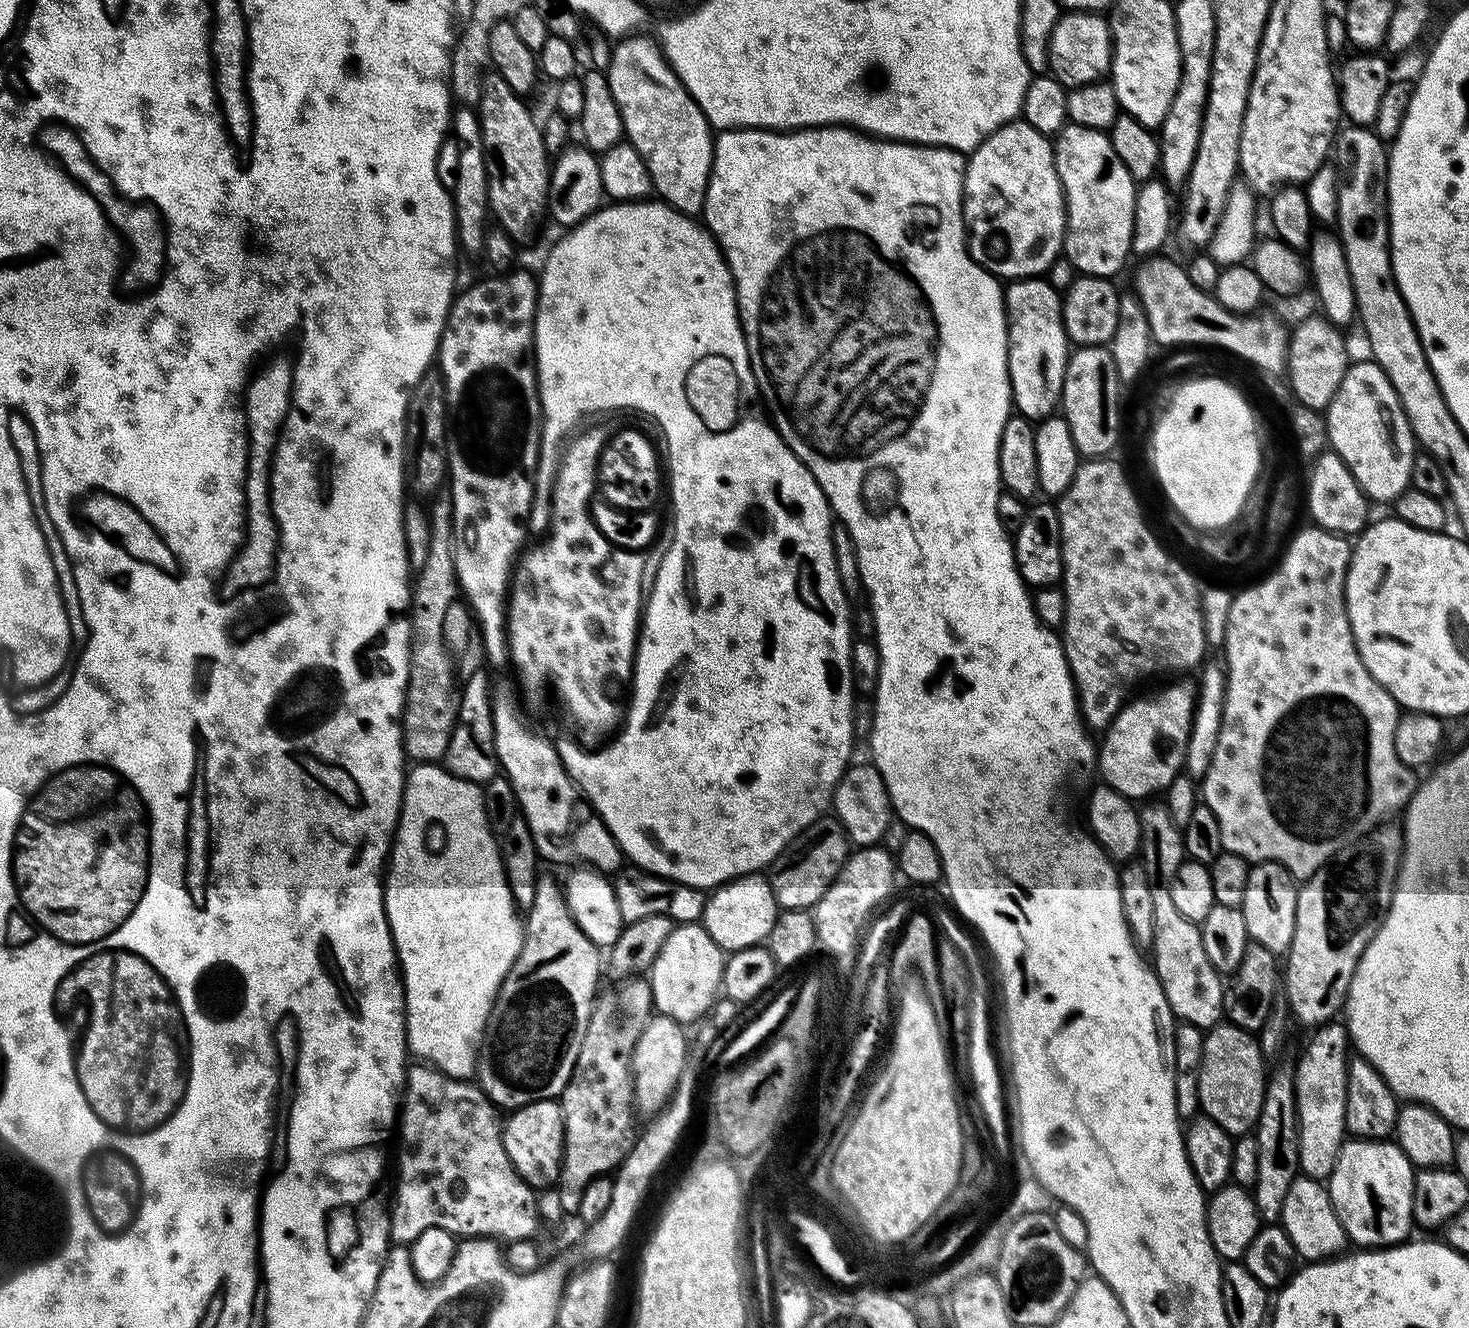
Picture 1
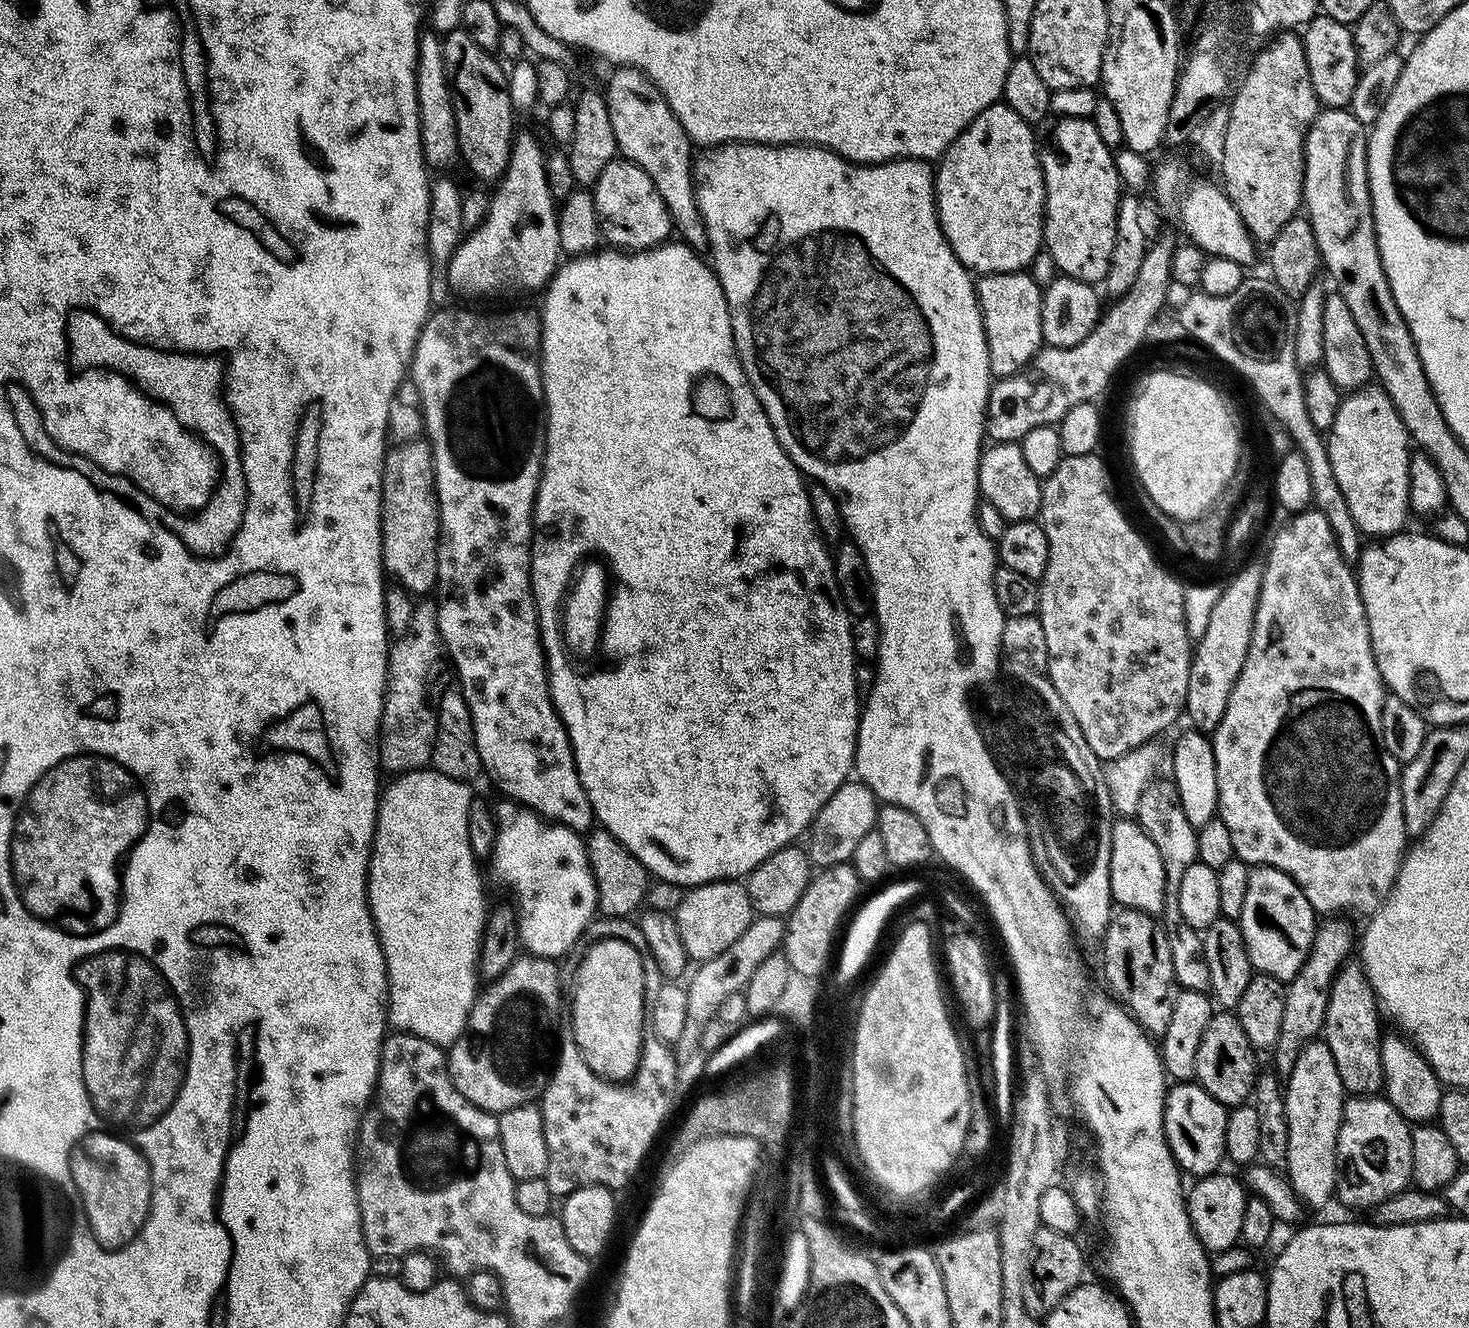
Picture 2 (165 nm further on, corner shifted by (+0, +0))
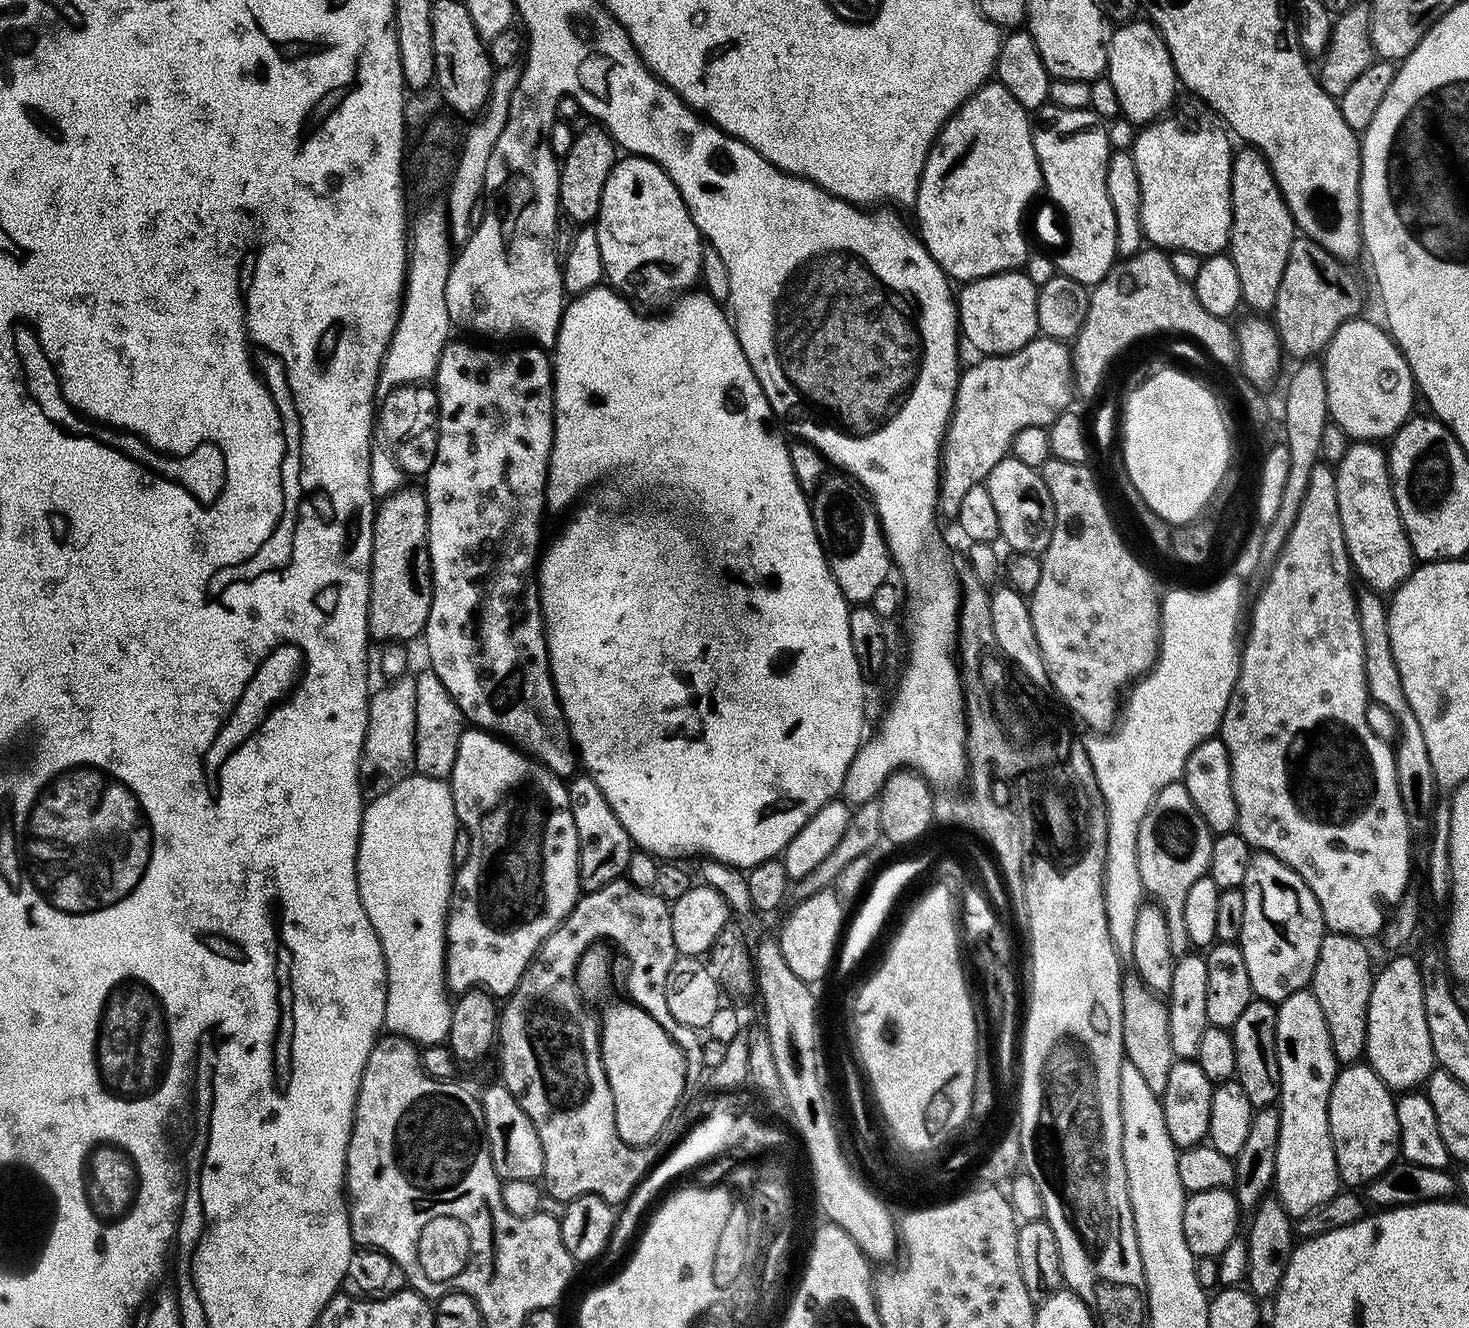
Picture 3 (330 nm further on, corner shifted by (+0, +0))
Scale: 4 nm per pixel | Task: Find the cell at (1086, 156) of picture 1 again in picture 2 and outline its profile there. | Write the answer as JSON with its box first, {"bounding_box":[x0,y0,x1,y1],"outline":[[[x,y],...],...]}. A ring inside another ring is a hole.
{"bounding_box":[1038,116,1122,286],"outline":[[[1056,116],[1044,130],[1044,136],[1042,132],[1038,144],[1040,168],[1044,171],[1043,247],[1054,258],[1057,269],[1063,275],[1093,286],[1099,285],[1106,270],[1110,270],[1110,250],[1114,250],[1116,215],[1122,195],[1113,149],[1108,148],[1102,138],[1098,138],[1098,130],[1092,125],[1091,119]]]}

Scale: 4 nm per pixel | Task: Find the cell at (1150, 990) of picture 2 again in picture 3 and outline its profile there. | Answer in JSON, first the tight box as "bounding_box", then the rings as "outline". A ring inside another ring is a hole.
{"bounding_box":[1122,975,1174,1097],"outline":[[[1130,975],[1122,983],[1122,1034],[1124,1035],[1124,1055],[1127,1063],[1142,1073],[1142,1079],[1150,1085],[1154,1094],[1163,1097],[1166,1082],[1170,1082],[1170,1070],[1174,1063],[1170,1046],[1170,1018],[1168,1005],[1155,992],[1143,984],[1139,976]]]}

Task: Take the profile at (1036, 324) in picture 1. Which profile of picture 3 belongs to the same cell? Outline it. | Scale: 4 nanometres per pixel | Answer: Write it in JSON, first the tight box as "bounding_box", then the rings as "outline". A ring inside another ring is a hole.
{"bounding_box":[958,270,1040,356],"outline":[[[1022,270],[999,272],[993,276],[983,276],[981,280],[969,280],[958,292],[958,328],[964,336],[984,356],[1005,356],[1022,350],[1040,332],[1038,326],[1038,286]]]}

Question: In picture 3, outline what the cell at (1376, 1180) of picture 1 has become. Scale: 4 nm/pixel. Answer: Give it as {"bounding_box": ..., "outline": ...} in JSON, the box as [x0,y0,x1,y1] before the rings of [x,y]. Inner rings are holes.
{"bounding_box":[1328,1063,1400,1190],"outline":[[[1367,1063],[1350,1064],[1336,1073],[1336,1081],[1330,1090],[1328,1103],[1328,1125],[1332,1135],[1332,1145],[1336,1155],[1336,1169],[1341,1185],[1352,1190],[1363,1189],[1371,1180],[1378,1178],[1385,1170],[1397,1163],[1400,1156],[1400,1135],[1393,1093],[1384,1085],[1382,1078]]]}

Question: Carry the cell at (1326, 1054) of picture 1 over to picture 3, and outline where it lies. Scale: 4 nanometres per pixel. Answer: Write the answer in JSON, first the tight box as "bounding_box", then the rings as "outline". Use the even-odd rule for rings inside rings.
{"bounding_box":[1274,990,1342,1218],"outline":[[[1310,990],[1295,992],[1290,998],[1279,1001],[1276,1017],[1280,1133],[1274,1192],[1289,1216],[1299,1218],[1330,1202],[1342,1188],[1328,1125],[1330,1090],[1336,1081],[1338,1065],[1330,1046],[1326,1018],[1322,1018],[1322,1006],[1318,1006],[1318,998],[1314,998]]]}

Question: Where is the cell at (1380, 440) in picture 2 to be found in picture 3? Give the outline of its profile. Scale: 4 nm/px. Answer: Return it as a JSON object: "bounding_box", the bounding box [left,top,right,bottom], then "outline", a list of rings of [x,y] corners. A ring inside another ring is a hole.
{"bounding_box":[1334,442,1414,594],"outline":[[[1352,442],[1334,471],[1338,518],[1342,522],[1342,534],[1353,573],[1359,579],[1361,576],[1363,583],[1375,592],[1391,594],[1412,572],[1414,557],[1398,514],[1398,502],[1394,502],[1388,453],[1376,442]]]}

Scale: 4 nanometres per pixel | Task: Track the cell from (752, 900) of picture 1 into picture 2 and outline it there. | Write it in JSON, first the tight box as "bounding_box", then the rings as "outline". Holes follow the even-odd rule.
{"bounding_box":[674,878,754,962],"outline":[[[729,878],[689,887],[674,915],[689,961],[703,962],[722,954],[745,932],[754,919],[754,909],[747,887],[739,879]]]}

